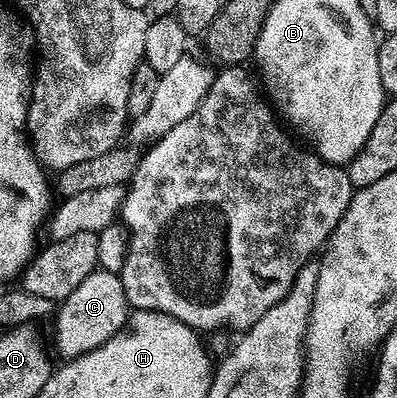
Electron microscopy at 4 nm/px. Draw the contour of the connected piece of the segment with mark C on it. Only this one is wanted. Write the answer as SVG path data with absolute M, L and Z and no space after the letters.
M103 268L94 269L67 299L60 302L55 313L53 325L53 345L61 359L72 359L79 355L87 355L87 351L95 351L107 339L115 336L125 322L129 320L131 306L123 291L123 283L116 273L109 273Z

